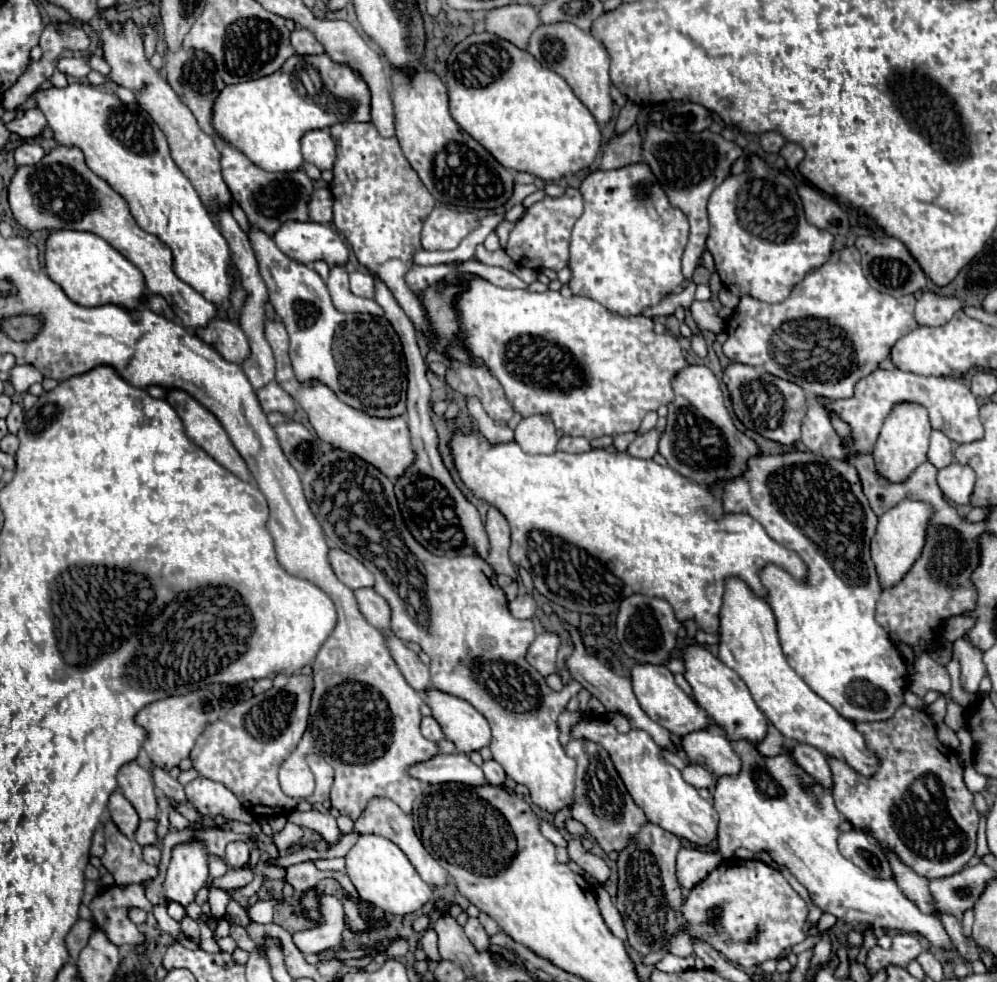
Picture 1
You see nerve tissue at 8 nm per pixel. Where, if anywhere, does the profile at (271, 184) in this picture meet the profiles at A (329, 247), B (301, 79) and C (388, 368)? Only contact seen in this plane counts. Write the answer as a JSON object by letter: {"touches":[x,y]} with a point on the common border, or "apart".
{"A":{"touches":[290,221]},"B":{"touches":[255,164]},"C":{"touches":[262,231]}}

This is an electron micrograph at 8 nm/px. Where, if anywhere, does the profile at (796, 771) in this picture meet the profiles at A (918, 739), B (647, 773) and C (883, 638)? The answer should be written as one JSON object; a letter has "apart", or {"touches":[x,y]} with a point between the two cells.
{"A":{"touches":[835,804]},"B":{"touches":[718,817]},"C":"apart"}

